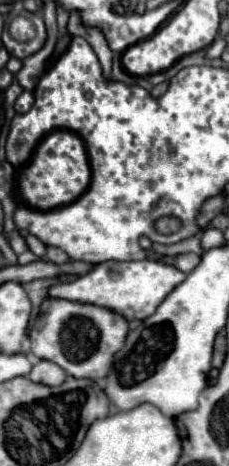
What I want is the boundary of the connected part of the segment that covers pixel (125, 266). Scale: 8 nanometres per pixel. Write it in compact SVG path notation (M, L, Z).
M106 261L98 263L90 273L70 281L70 283L58 283L48 289L50 297L62 297L70 301L86 301L94 305L102 305L108 309L114 309L116 313L122 313L128 321L132 319L146 319L154 313L154 309L160 305L160 301L182 281L186 279L186 273L182 273L174 265L166 265L160 261Z

